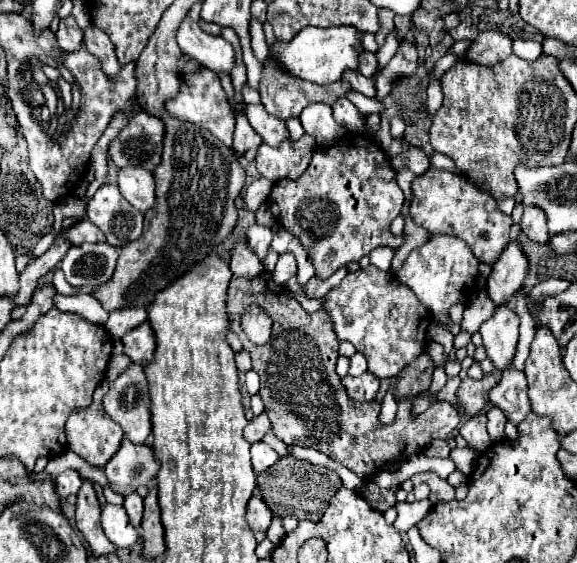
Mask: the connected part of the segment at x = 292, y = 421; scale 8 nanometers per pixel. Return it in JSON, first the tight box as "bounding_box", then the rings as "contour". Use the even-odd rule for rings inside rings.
{"bounding_box":[228,271,460,479],"contour":[[[264,271],[258,279],[250,279],[250,281],[232,277],[230,289],[228,289],[228,315],[232,317],[232,325],[234,325],[234,315],[238,317],[238,327],[234,329],[234,333],[238,333],[244,349],[252,357],[252,369],[260,375],[260,397],[262,397],[262,401],[266,405],[266,413],[272,421],[272,431],[284,443],[314,447],[314,449],[326,453],[330,459],[334,459],[334,461],[342,463],[344,467],[348,467],[350,471],[354,471],[358,477],[370,479],[378,471],[386,469],[390,463],[402,463],[408,457],[422,453],[430,445],[430,441],[448,439],[460,423],[460,409],[448,401],[438,401],[438,403],[430,405],[424,413],[414,415],[412,399],[400,397],[398,413],[390,425],[384,425],[378,419],[380,407],[382,407],[380,401],[368,401],[368,403],[352,401],[346,393],[346,387],[342,385],[342,379],[336,373],[340,341],[334,333],[332,317],[328,315],[328,311],[322,311],[322,309],[316,313],[306,313],[304,307],[296,299],[292,299],[282,285],[274,283],[272,273],[268,273],[268,271]],[[252,305],[258,305],[260,309],[264,309],[272,319],[272,337],[264,345],[252,343],[240,325],[244,311]]]}

